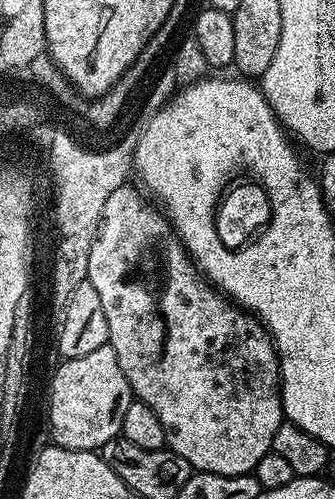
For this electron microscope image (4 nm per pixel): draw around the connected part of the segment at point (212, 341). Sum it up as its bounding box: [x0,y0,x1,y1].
[87,184,283,476]

